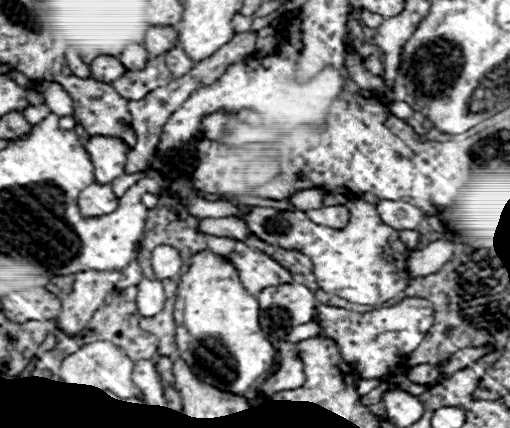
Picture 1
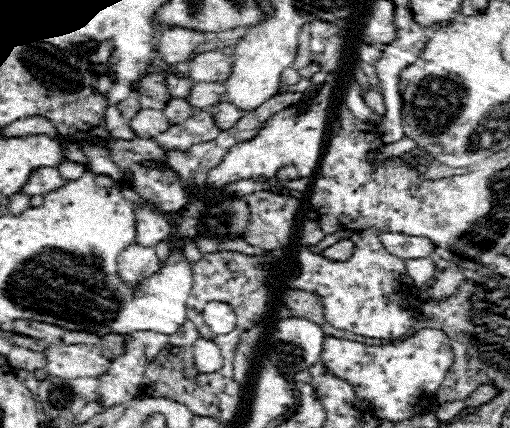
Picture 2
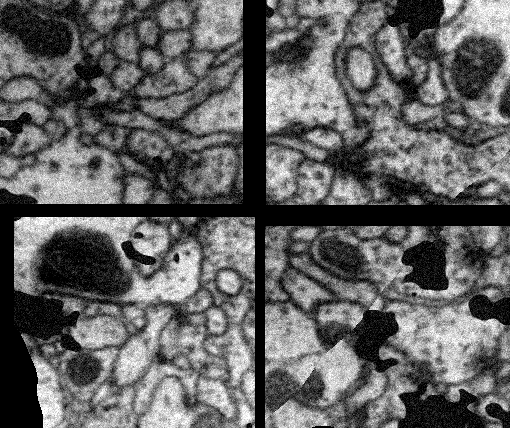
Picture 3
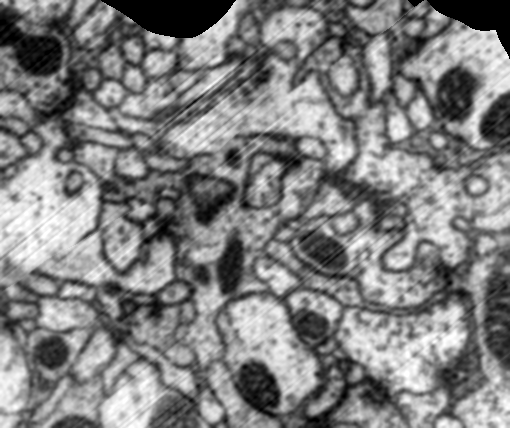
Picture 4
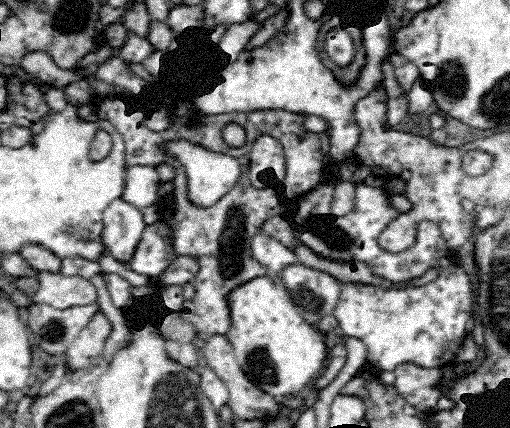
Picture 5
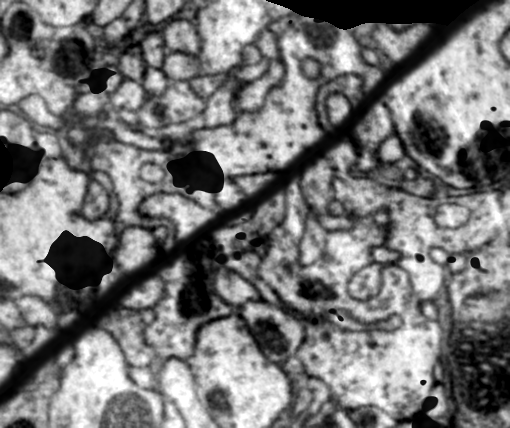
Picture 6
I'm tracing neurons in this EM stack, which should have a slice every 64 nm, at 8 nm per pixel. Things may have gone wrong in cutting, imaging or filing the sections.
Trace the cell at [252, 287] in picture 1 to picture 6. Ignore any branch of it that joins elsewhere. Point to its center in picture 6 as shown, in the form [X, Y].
[234, 291]

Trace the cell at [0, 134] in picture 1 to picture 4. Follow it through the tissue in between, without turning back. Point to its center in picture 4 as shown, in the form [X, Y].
[6, 150]

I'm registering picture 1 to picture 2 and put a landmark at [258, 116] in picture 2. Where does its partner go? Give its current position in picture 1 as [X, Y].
[211, 61]

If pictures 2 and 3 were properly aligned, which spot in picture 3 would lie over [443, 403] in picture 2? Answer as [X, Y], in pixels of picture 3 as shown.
[500, 362]

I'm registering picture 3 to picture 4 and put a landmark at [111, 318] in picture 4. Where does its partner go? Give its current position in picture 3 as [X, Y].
[141, 330]

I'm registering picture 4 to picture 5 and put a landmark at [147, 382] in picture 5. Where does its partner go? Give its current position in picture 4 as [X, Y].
[145, 403]

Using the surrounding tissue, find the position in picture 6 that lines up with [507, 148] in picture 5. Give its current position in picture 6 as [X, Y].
[485, 206]

